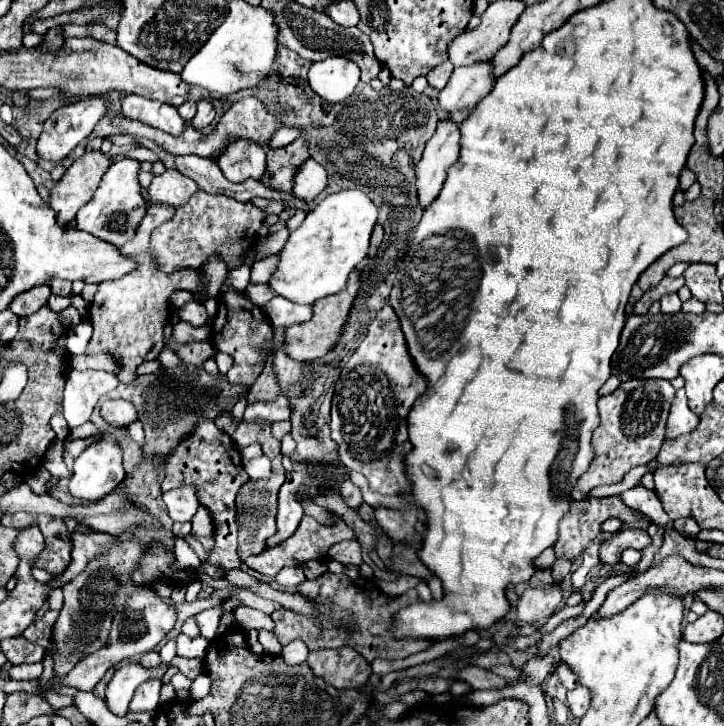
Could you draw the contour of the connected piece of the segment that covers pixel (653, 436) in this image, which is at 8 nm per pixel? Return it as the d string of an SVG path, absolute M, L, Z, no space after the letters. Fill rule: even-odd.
M634 379L622 383L614 393L600 397L598 413L600 425L592 437L594 461L588 471L578 479L572 499L584 499L586 493L598 485L620 483L624 473L636 465L648 463L662 447L664 427L670 403L674 401L674 387L664 379Z

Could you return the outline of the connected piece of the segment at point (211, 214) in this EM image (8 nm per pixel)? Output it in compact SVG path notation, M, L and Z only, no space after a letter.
M200 190L198 195L190 198L188 205L176 211L170 223L166 221L152 233L150 249L154 255L154 263L164 273L200 269L202 261L206 261L206 257L216 251L228 263L228 269L234 269L240 265L240 255L254 243L262 221L264 211L258 209L254 203L242 203L226 195L208 194Z

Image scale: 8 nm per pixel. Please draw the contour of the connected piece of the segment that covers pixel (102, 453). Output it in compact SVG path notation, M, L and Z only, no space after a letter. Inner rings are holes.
M98 437L76 461L68 483L68 493L74 499L98 501L112 493L124 479L122 449L114 439Z

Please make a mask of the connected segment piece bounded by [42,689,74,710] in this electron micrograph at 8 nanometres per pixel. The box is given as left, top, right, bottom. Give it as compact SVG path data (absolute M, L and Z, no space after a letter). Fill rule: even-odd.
M45 689L42 691L42 696L50 703L54 710L74 705L74 699L69 695L59 695L53 690Z

